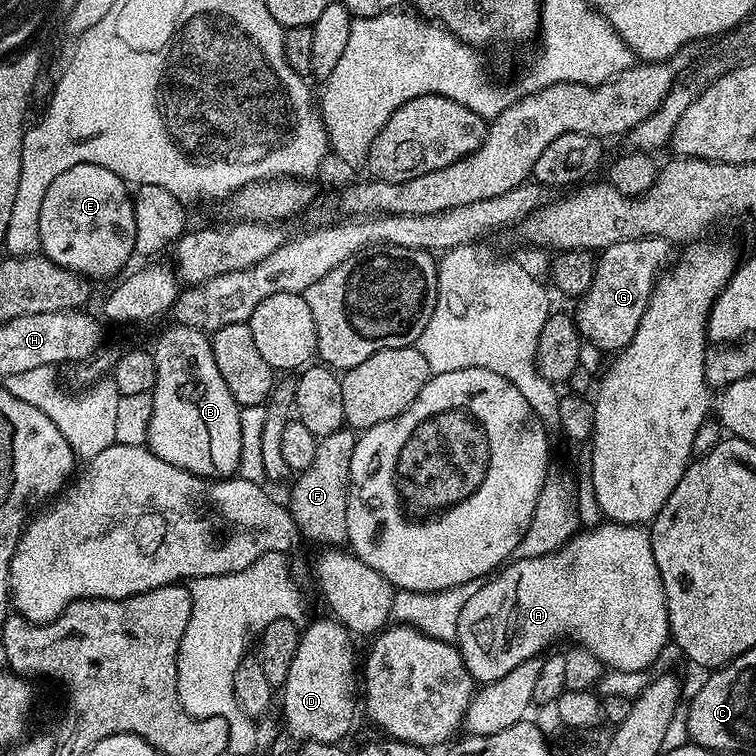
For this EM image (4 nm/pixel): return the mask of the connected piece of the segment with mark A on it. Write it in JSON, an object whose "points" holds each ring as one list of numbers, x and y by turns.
{"points":[[602,522,596,528,580,530,575,533,567,544,558,552,553,552,551,556,542,558,526,558,525,560,513,559,505,563,491,578,485,579,480,585,478,594,470,597,470,602,462,609,462,614,458,614,456,623,455,645,462,654,462,662,466,662,466,670,472,675,473,681,481,685,494,682,502,678,502,674,510,674,514,666,522,666,530,658,544,654,544,651,555,642,559,636,568,636,571,632,576,632,584,624,584,608,580,605,580,580,576,577,576,572,572,569,572,560,596,560,596,644,594,651,597,659,609,669,618,671,644,672,659,658,664,652,664,647,670,644,670,633,668,630,668,607,666,606,666,594,662,586,662,578,658,574,658,562,654,562,654,546,652,545,652,534,647,527,638,524,617,524,615,522]]}

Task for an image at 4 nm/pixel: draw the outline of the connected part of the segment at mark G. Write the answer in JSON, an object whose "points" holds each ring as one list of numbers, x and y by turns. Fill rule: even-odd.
{"points":[[646,238,618,242,599,253,593,282,577,303,581,304,574,309,576,325,587,343,589,340,594,347,615,354,634,338,634,330,638,330,638,322,642,322,642,314,646,314,656,281,662,270,669,267,668,248,667,240]]}

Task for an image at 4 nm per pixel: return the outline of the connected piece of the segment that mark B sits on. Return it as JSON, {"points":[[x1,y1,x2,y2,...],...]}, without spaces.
{"points":[[173,323,172,328,168,328,156,340,156,348,152,352,152,357,156,363,156,381,152,387,152,413,150,414,150,426,148,427,148,442,146,447,152,451,162,462,170,462,170,466,185,468,190,474,195,476,205,476,208,480,226,480,237,475,240,468,240,455,244,452,244,424,240,421,242,408,236,404,234,396,226,386,222,373,218,370,218,363,214,358,211,339,198,328,191,328,185,324]]}

